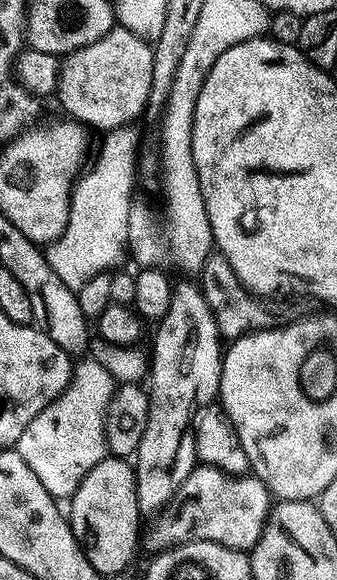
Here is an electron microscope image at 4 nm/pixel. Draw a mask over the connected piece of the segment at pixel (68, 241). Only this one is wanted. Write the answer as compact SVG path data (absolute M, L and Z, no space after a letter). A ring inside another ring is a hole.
M125 126L113 128L107 133L104 145L100 148L100 157L92 169L89 167L77 179L72 189L72 205L68 215L68 225L60 237L47 245L46 255L54 274L66 282L66 286L78 289L90 278L94 278L103 272L111 273L113 269L126 260L128 246L128 212L133 206L132 187L136 184L136 147L140 144L140 136L135 132L135 127Z

